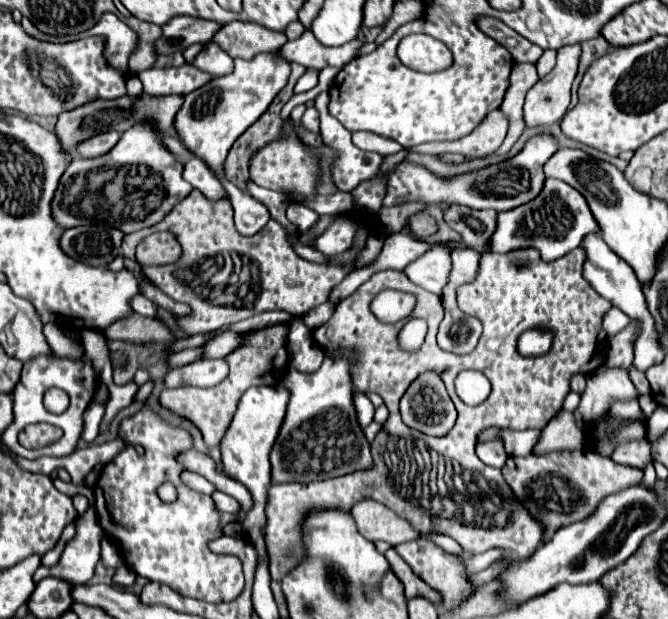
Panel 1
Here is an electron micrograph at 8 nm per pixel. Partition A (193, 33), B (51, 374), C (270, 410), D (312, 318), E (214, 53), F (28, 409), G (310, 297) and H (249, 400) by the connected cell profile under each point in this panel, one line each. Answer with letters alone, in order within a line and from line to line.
A
B F
C H
D
E
G

